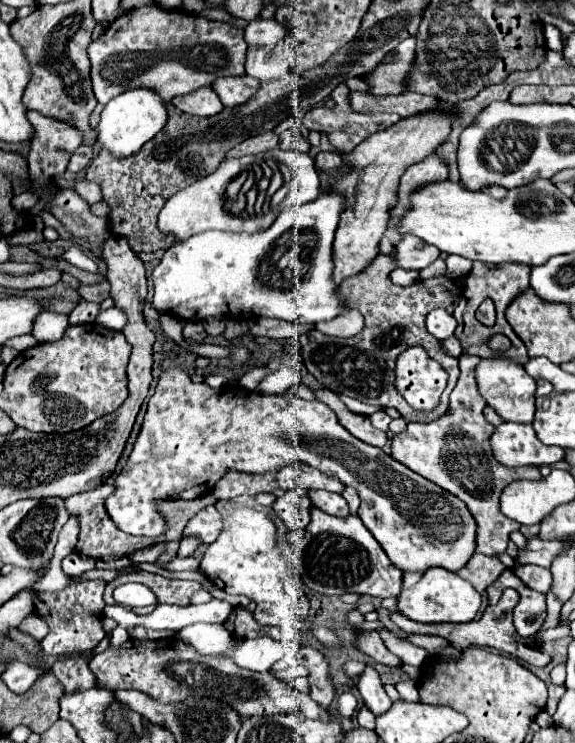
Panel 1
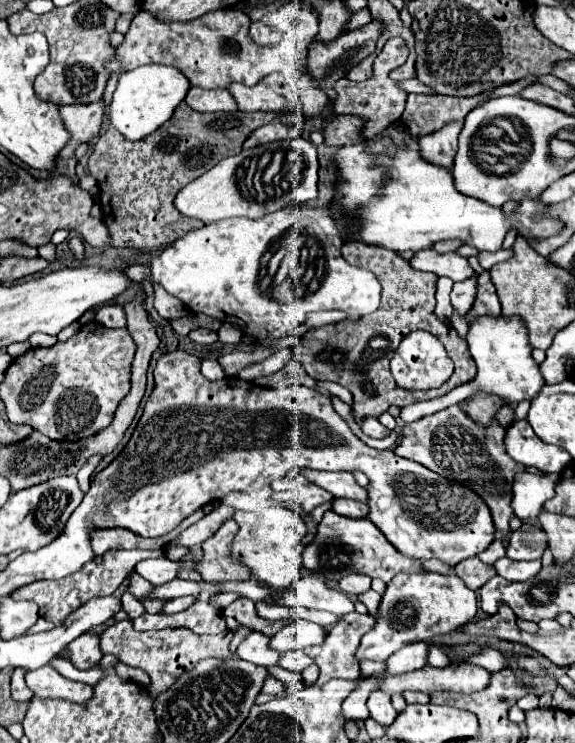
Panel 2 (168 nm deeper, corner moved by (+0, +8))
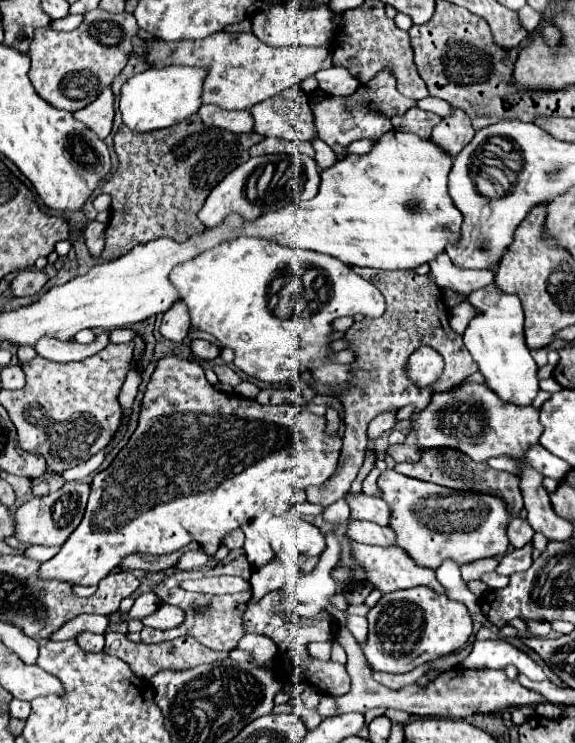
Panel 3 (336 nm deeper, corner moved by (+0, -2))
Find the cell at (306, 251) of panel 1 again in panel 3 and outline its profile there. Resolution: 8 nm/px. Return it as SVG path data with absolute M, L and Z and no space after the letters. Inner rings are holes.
M237 237L237 239L233 239L233 241L225 241L225 243L221 243L221 245L213 247L213 249L209 249L209 251L203 251L203 253L197 255L197 257L193 257L189 263L179 263L179 265L173 269L173 275L169 275L169 277L171 277L171 283L177 285L177 291L179 291L181 299L183 299L185 305L189 307L193 327L211 333L223 347L235 349L235 361L233 361L233 363L235 363L243 373L247 373L247 375L251 375L251 377L255 377L255 379L259 379L259 381L283 383L283 381L297 381L297 379L301 377L301 373L303 373L305 369L309 369L317 381L329 385L329 393L337 393L337 391L343 391L343 389L349 387L349 383L347 383L347 381L349 381L349 367L347 367L347 365L327 365L327 363L321 363L321 359L329 353L329 349L327 349L327 343L329 343L327 337L329 337L329 333L331 333L331 321L337 319L337 317L355 317L355 315L359 315L359 313L361 313L363 317L377 317L377 315L381 315L381 313L385 311L385 299L383 299L381 291L379 291L373 283L369 283L367 279L363 279L361 275L353 273L353 271L351 271L345 263L341 263L339 259L333 259L333 257L323 255L323 253L317 253L317 251L299 251L299 249L291 249L291 247L281 247L281 245L277 245L277 243L269 243L269 241L257 239L257 237ZM303 275L305 275L305 283L303 283ZM285 289L299 289L299 291L297 291L297 293L289 293L291 299L285 299L285 303L283 303L283 297L285 297L283 291L285 291ZM303 295L305 295L305 303L303 303L303 305L311 305L311 307L307 309L307 313L305 313L305 307L303 307L303 313L301 313L301 311L295 311L295 313L293 313L293 309L295 309L293 301L301 299ZM289 301L291 301L291 303L289 303ZM279 305L281 305L281 307L285 305L289 313L283 313L283 311L279 309Z

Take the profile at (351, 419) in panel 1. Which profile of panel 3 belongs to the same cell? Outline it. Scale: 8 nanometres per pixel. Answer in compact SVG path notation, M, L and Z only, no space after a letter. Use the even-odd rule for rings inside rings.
M389 445L385 453L391 455L397 463L399 461L417 461L419 459L417 445L415 447L409 447L409 445Z

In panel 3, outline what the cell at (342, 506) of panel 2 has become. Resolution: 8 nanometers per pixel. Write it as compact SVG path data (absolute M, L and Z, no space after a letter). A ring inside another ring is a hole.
M349 519L347 535L359 543L367 545L395 545L395 533L389 527L381 527L369 521Z

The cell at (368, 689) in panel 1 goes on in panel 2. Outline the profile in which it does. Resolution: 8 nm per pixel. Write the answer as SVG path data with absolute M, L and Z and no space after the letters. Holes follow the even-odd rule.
M373 691L367 699L367 707L371 711L371 717L381 723L381 725L391 725L397 717L393 705L391 705L391 697L387 693L381 693L381 691Z

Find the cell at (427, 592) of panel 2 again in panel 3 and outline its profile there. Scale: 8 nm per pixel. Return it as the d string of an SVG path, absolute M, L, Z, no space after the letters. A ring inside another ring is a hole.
M409 587L393 593L385 593L379 603L369 611L369 635L363 645L363 653L373 671L407 673L421 663L437 659L447 653L463 649L473 633L469 609L439 595L429 587Z

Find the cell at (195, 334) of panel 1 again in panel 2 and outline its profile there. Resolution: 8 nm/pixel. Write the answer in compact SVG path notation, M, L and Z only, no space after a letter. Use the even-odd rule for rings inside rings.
M195 329L189 333L189 337L195 341L195 343L201 343L201 345L213 345L219 341L217 333L215 331L209 331L209 329Z

